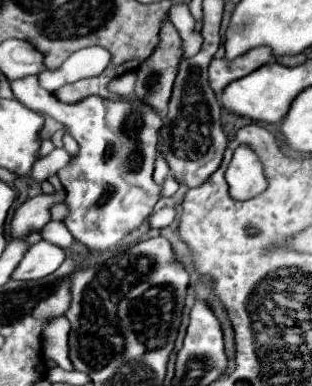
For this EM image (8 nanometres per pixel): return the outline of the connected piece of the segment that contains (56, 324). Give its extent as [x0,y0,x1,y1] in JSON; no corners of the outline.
[43,316,73,370]

